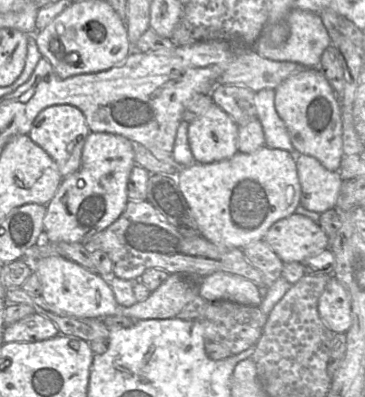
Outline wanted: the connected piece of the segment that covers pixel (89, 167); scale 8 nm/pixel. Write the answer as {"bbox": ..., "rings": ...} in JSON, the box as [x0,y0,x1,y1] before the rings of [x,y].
{"bbox":[43,132,135,244],"rings":[[[90,132],[83,146],[80,167],[62,179],[54,197],[46,205],[43,240],[84,244],[111,225],[126,208],[129,200],[127,183],[135,165],[130,140],[117,134]]]}

